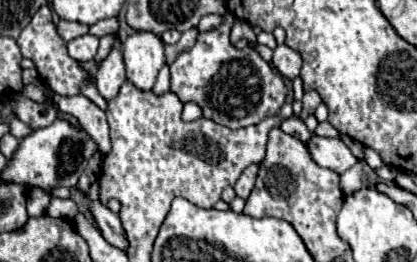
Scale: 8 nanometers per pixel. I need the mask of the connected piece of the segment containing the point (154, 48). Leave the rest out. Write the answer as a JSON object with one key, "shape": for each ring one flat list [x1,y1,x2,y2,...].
{"shape":[[135,32,123,42,127,78,139,90,151,90,157,72,165,64,165,44,153,32]]}

